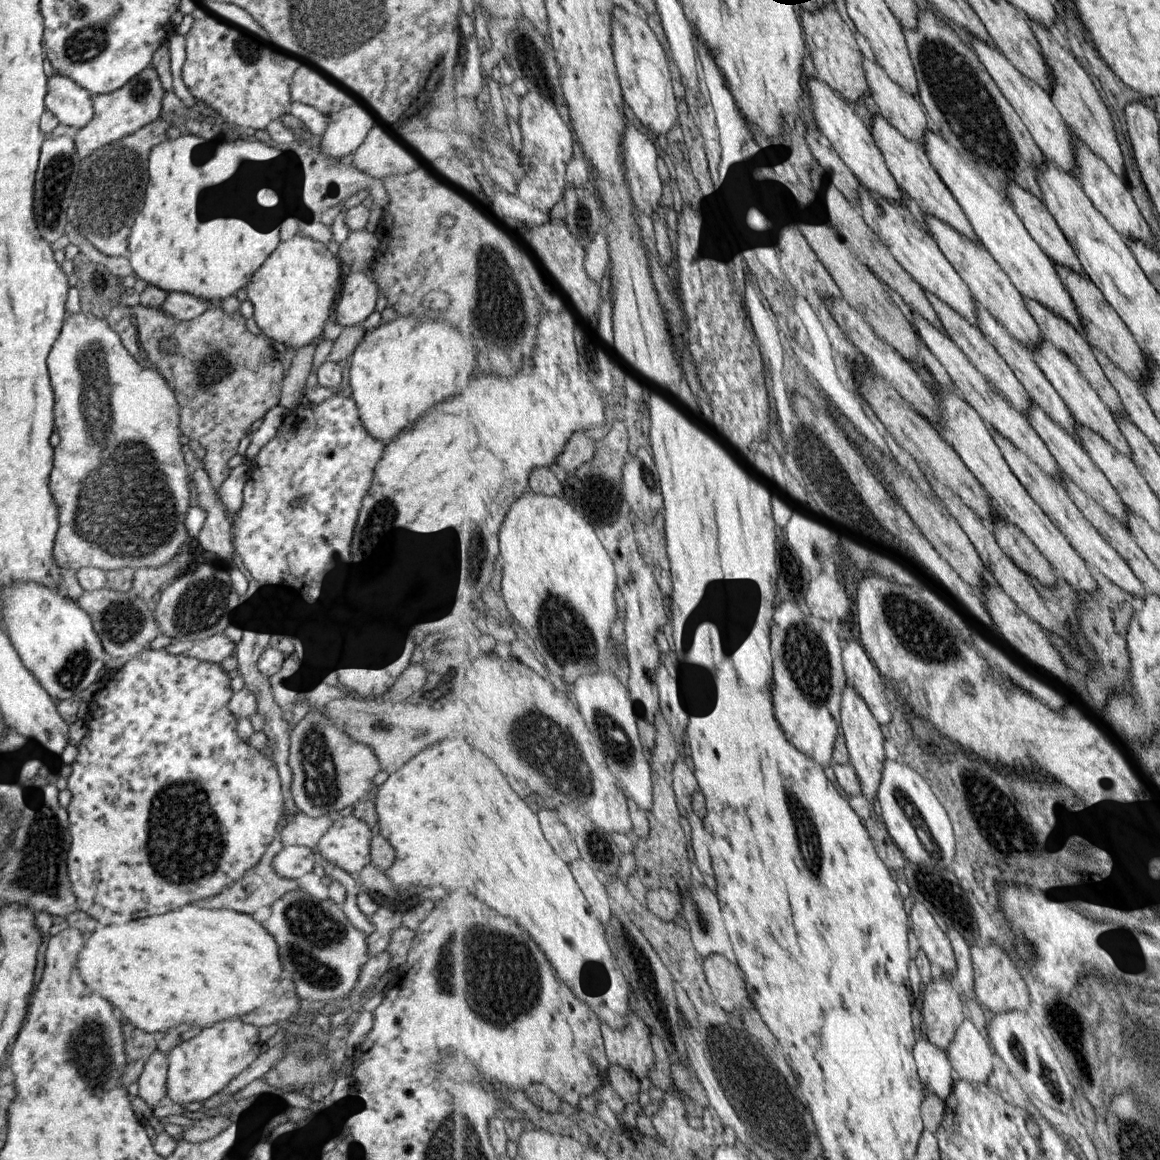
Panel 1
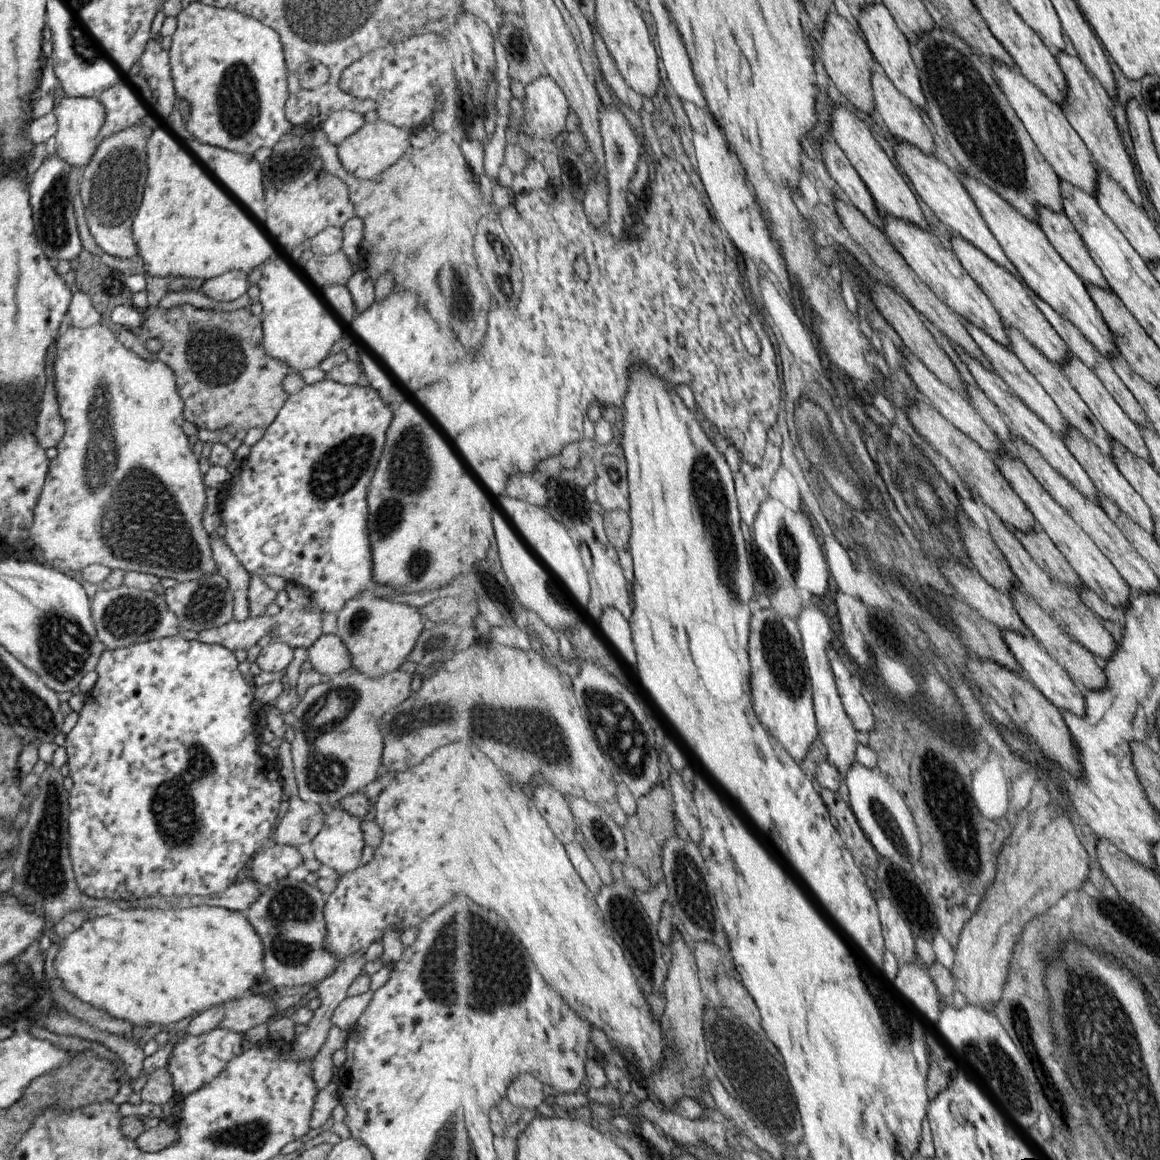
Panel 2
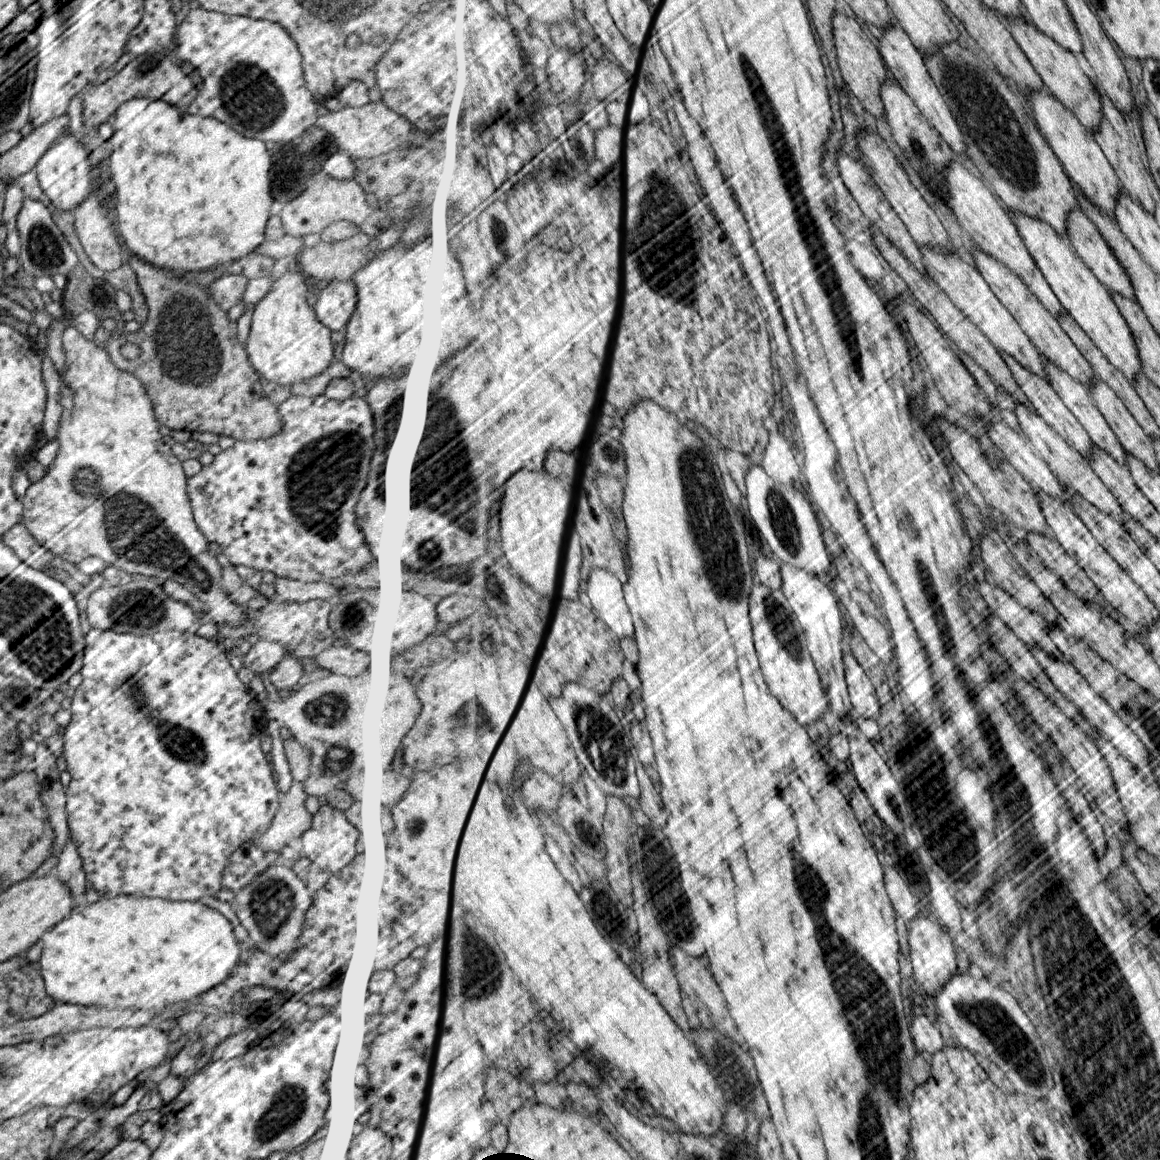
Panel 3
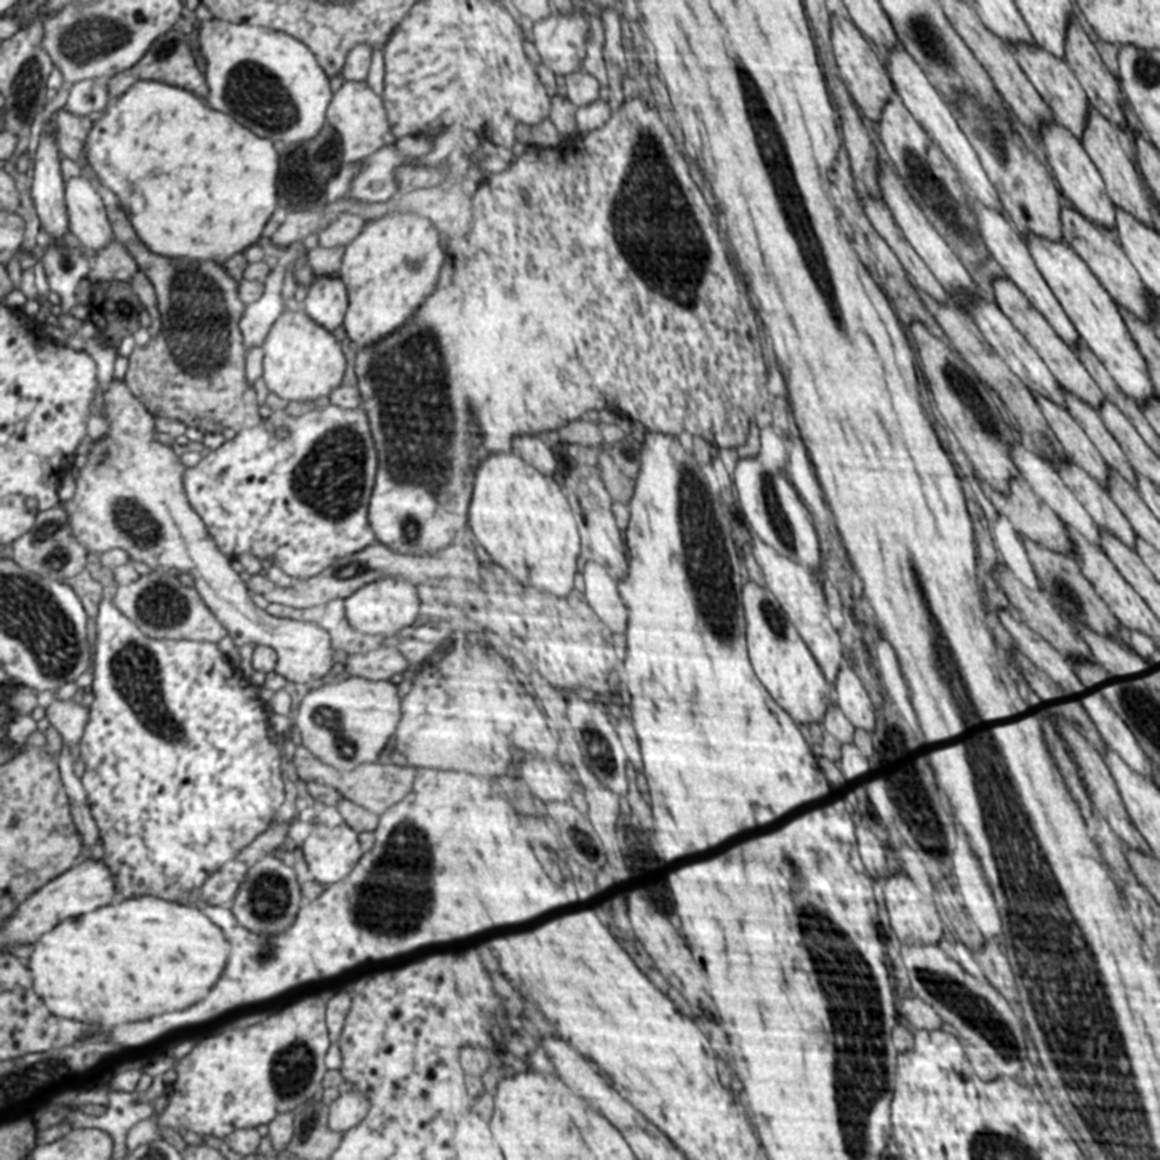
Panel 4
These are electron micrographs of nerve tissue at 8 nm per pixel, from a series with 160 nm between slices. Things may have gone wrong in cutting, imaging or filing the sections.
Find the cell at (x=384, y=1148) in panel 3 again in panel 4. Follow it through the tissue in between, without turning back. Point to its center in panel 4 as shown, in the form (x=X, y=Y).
(x=349, y=1109)

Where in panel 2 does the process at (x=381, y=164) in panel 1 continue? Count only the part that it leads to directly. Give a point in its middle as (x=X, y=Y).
(x=366, y=154)

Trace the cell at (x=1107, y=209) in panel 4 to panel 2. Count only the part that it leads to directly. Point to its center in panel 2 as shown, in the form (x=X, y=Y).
(x=1060, y=143)

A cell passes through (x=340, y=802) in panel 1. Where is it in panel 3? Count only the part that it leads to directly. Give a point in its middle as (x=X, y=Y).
(x=341, y=720)

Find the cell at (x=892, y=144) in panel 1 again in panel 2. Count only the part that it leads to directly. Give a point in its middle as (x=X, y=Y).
(x=943, y=191)

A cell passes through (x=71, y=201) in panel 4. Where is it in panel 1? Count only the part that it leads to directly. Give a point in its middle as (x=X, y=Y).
(x=72, y=106)

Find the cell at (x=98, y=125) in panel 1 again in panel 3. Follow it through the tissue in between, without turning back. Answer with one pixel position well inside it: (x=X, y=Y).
(x=154, y=77)

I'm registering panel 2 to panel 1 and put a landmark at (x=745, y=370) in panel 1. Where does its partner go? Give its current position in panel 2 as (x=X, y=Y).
(x=752, y=359)

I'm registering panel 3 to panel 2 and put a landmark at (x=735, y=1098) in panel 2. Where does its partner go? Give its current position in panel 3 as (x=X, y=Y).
(x=726, y=1105)

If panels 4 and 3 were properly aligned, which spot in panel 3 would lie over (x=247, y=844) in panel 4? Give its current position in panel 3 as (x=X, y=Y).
(x=242, y=835)

